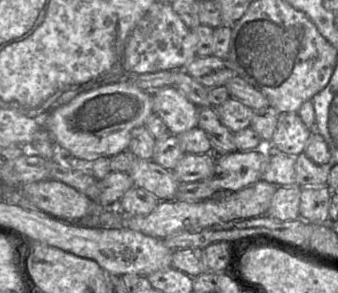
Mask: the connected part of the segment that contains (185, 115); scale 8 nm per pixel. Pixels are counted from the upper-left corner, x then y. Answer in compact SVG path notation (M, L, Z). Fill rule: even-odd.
M175 86L151 93L152 111L167 125L170 133L179 135L198 126L199 108Z

